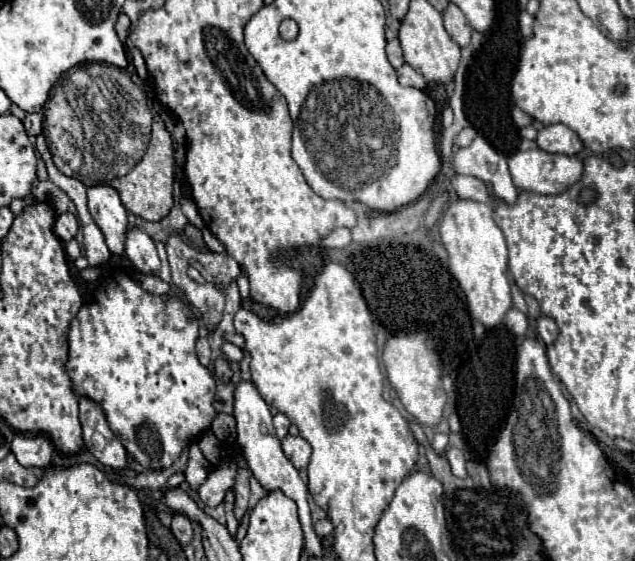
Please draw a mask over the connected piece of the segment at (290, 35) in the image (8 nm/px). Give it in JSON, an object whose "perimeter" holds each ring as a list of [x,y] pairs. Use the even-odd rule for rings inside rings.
{"perimeter":[[[284,20],[280,24],[279,33],[284,40],[294,40],[298,36],[298,24],[294,20]]]}

